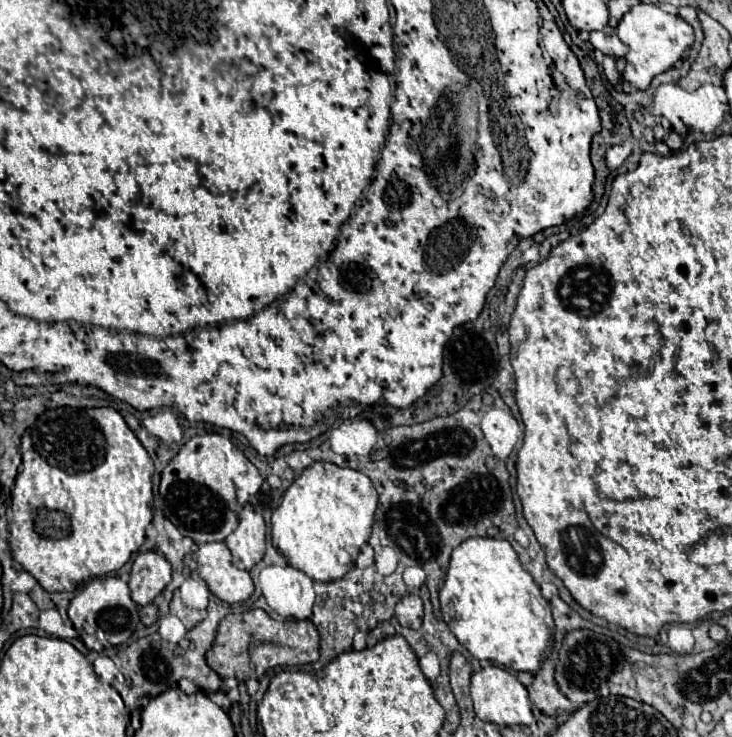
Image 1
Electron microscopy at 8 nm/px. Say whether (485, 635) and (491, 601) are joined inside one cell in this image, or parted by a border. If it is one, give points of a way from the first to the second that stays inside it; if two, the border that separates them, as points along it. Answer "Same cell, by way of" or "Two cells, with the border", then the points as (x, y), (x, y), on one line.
Same cell, by way of (479, 622)

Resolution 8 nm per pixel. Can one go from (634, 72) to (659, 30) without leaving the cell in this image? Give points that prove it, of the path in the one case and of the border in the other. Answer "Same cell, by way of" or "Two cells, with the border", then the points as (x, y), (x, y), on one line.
Same cell, by way of (632, 74), (637, 78)

